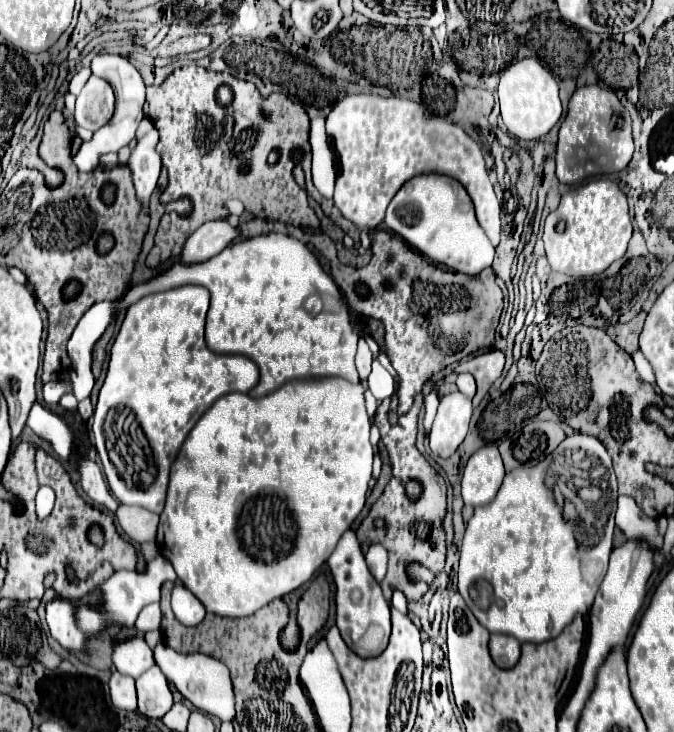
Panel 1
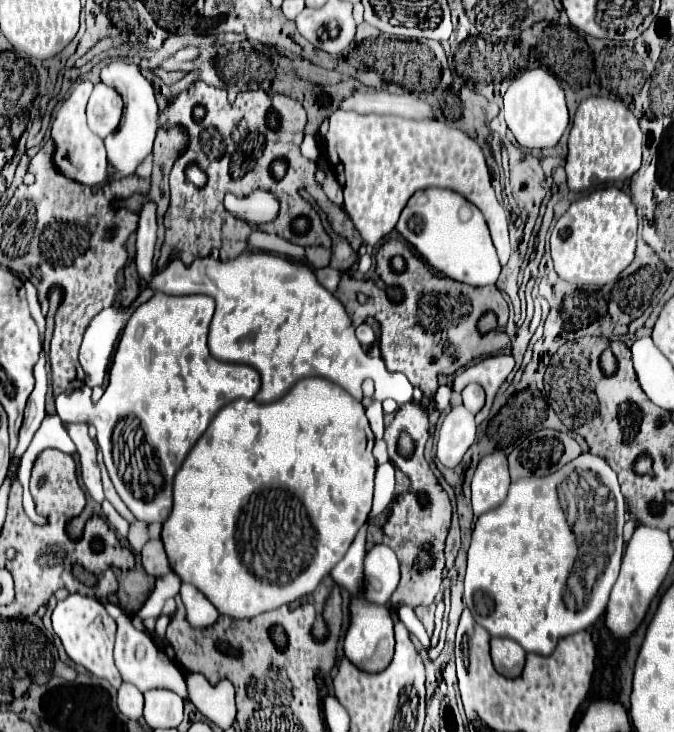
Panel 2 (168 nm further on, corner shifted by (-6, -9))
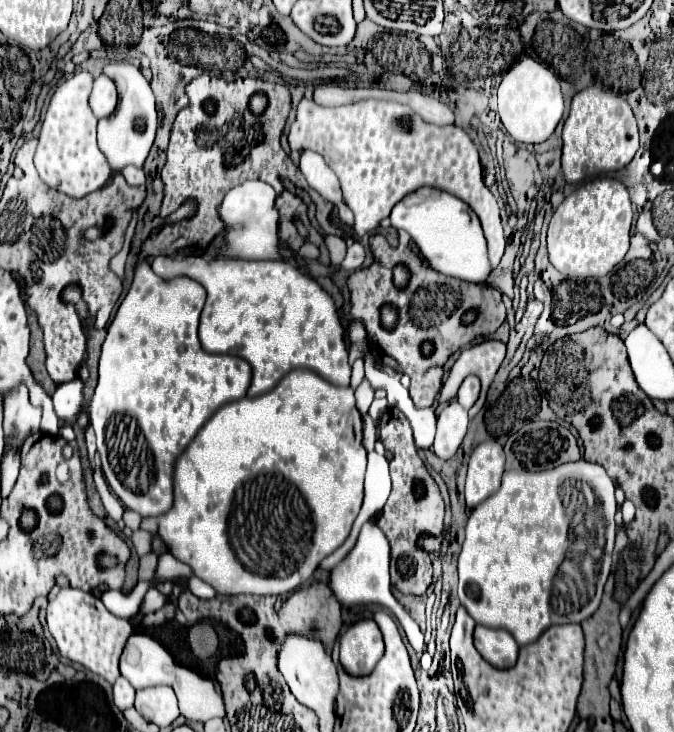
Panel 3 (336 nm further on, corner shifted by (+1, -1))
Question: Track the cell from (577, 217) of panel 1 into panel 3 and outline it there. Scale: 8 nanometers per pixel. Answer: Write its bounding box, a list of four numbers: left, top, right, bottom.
[548,177,632,277]

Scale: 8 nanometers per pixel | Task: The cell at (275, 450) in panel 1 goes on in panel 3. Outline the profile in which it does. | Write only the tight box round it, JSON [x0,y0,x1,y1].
[156,369,366,595]

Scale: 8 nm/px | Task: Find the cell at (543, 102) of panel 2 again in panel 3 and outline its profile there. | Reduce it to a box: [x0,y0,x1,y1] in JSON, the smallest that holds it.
[498,57,564,143]

